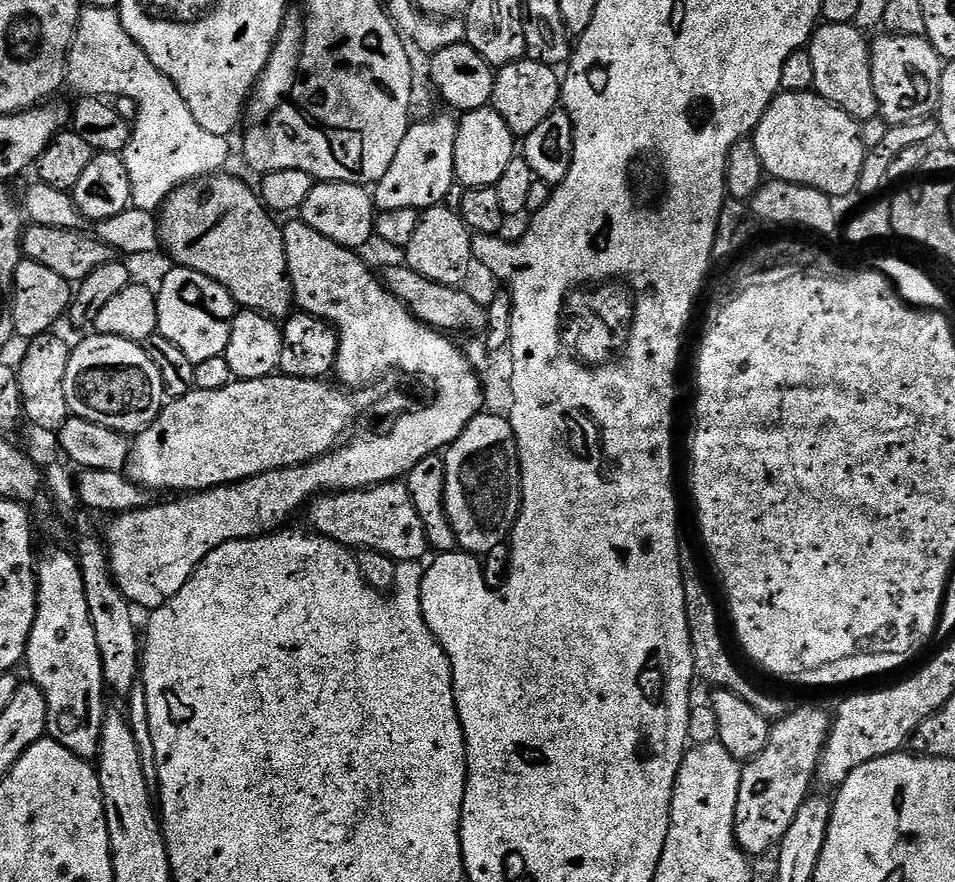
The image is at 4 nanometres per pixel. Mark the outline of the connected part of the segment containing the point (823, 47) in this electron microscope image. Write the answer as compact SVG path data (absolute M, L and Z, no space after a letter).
M821 23L812 33L806 51L814 65L814 91L827 104L840 108L851 120L863 122L874 118L880 110L874 94L872 52L869 37L864 37L855 23Z

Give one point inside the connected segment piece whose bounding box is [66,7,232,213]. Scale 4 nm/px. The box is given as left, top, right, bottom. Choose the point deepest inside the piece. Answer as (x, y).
(167, 148)

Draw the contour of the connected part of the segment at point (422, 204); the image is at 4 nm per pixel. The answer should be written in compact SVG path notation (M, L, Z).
M432 116L421 124L409 123L406 138L390 162L390 170L374 185L374 203L380 212L406 210L414 208L423 210L445 203L448 191L454 188L454 138L456 137L456 120L448 116Z

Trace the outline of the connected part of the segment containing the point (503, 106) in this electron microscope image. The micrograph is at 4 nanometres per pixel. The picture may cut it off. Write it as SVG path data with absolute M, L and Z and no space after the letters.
M522 59L506 64L495 73L496 81L492 91L491 107L502 114L502 122L510 126L510 130L518 138L530 134L561 103L562 80L557 69L550 64L537 60Z

